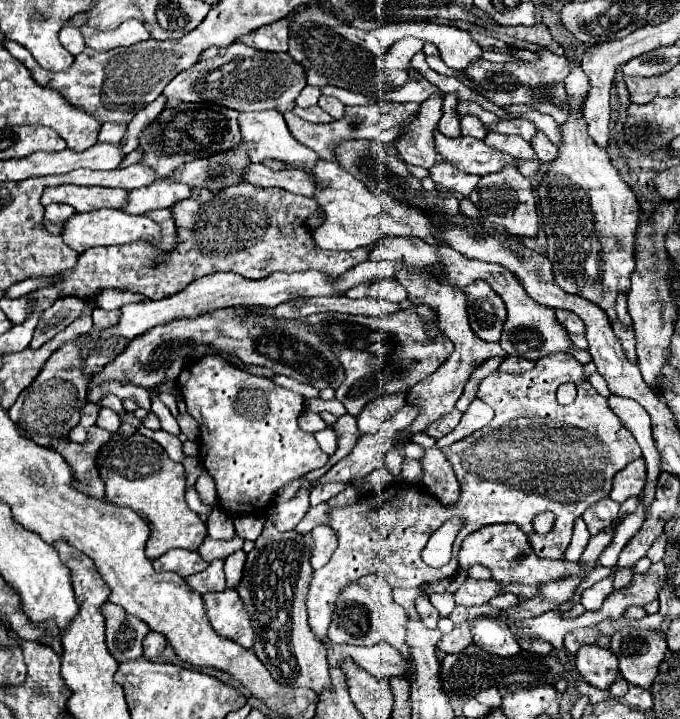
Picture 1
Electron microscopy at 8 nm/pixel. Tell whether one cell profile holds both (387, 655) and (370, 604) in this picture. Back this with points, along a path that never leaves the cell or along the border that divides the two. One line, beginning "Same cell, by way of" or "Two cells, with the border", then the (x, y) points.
Two cells, with the border (328, 643), (368, 646), (385, 641), (391, 644), (395, 650), (398, 650), (403, 660), (405, 660), (406, 670), (404, 677)

